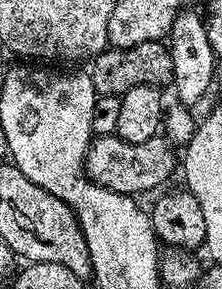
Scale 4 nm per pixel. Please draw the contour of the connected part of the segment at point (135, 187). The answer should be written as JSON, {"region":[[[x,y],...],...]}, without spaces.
{"region":[[[117,135],[94,136],[86,155],[86,178],[113,192],[135,197],[159,186],[172,175],[175,169],[173,150],[174,146],[161,135],[141,142],[123,142]]]}

